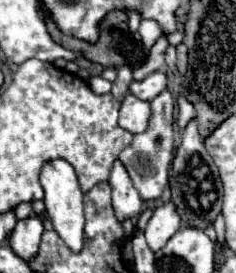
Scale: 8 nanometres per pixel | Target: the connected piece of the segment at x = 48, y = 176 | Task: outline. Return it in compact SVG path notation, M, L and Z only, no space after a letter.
M49 160L47 164L43 164L39 180L41 180L41 186L45 190L43 202L45 202L45 208L47 208L47 216L51 218L55 232L65 240L65 244L73 252L79 252L83 248L85 216L83 216L83 192L79 188L73 166L67 160Z

